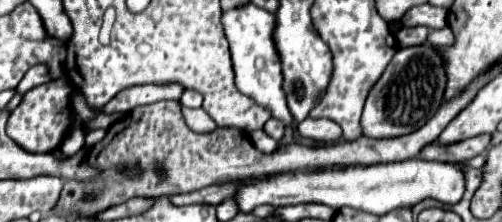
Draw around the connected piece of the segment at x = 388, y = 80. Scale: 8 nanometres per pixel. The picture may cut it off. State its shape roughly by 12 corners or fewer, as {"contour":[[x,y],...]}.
{"contour":[[430,43],[400,49],[362,113],[366,137],[418,131],[442,105]]}

